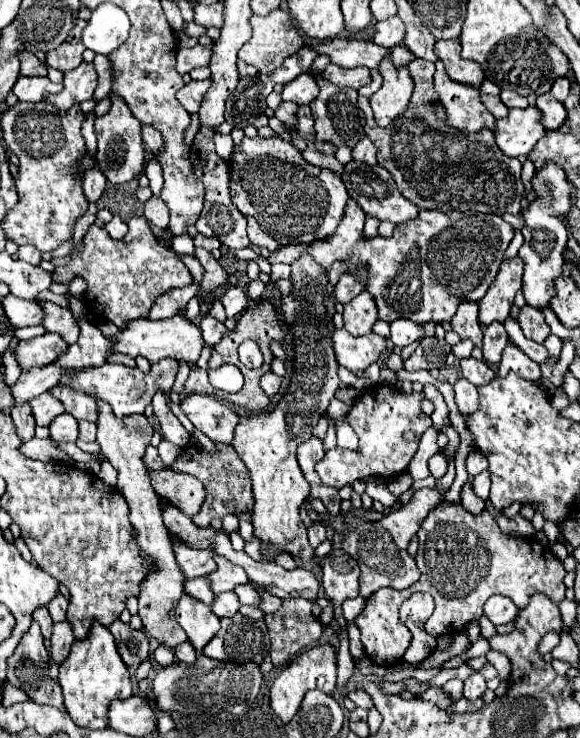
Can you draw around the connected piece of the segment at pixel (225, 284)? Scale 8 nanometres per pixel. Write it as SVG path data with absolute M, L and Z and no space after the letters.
M196 248L194 256L200 260L204 269L204 278L202 278L202 282L200 282L200 288L212 292L212 296L220 300L220 296L230 288L226 270L220 266L220 262L218 262L208 250Z

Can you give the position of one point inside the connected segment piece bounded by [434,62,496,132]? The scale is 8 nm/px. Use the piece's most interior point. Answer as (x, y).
(464, 111)

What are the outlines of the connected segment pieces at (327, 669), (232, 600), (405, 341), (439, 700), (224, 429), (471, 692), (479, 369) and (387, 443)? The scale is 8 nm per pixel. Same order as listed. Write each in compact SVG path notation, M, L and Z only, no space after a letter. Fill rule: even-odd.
M322 644L322 646L312 646L310 650L304 650L300 656L296 656L286 670L282 670L272 688L270 688L270 706L272 710L282 718L282 722L290 722L292 716L296 714L304 694L312 688L318 688L326 694L332 694L336 688L336 648L332 644Z
M224 592L224 594L218 594L214 598L214 604L212 604L212 610L218 618L224 618L224 616L234 616L240 608L240 602L238 602L238 596L236 592Z
M400 318L390 324L390 340L400 348L412 344L420 334L422 334L422 328L418 324L414 324L412 320Z
M428 688L426 692L416 694L416 698L420 698L420 700L430 700L430 702L434 702L438 708L446 708L448 704L452 704L452 702L448 700L448 696L442 692L442 688Z
M192 394L182 400L182 410L192 420L192 424L202 430L210 440L232 442L234 426L238 424L240 416L222 400L214 396Z
M474 674L464 682L464 698L474 702L478 698L482 698L482 694L486 692L486 680L482 674Z
M468 358L468 360L460 360L460 368L462 368L462 376L474 384L474 386L482 386L488 384L496 374L480 360L476 358Z
M380 386L374 394L364 394L358 404L354 404L348 414L346 422L356 430L360 438L358 450L344 450L344 448L330 448L326 450L324 458L316 464L316 472L324 484L330 488L344 488L350 486L356 480L364 480L370 476L378 478L392 478L402 472L406 472L408 462L412 460L414 452L418 450L418 442L422 434L428 430L432 424L430 416L426 416L420 408L422 394L402 394L396 388L390 386ZM406 432L414 432L412 440L406 440Z

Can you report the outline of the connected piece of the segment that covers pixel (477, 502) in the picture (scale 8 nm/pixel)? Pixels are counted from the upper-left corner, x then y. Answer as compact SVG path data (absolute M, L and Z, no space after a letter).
M464 484L462 486L462 494L460 494L460 504L472 512L472 514L478 514L484 510L484 500L480 500L474 492L472 492L472 484Z

